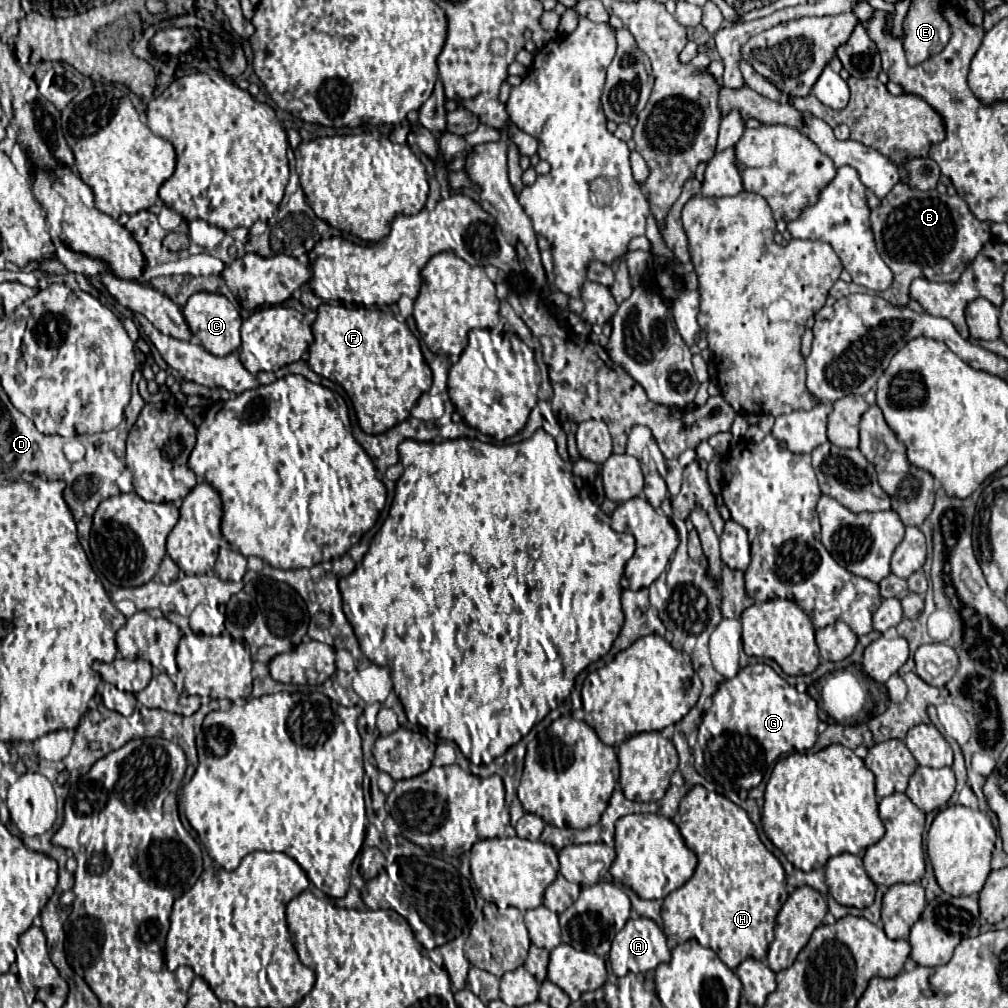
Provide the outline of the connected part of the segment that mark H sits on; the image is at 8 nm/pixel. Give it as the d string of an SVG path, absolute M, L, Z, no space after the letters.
M694 787L686 793L680 803L680 833L686 845L696 853L698 867L692 879L680 889L672 891L662 903L662 921L666 937L674 936L672 946L696 939L702 946L710 947L718 953L724 965L736 969L746 959L764 959L770 943L774 941L774 923L776 915L788 899L786 891L786 873L780 861L764 847L758 837L754 823L748 819L746 811L734 805L730 799L718 793L710 793L704 787Z

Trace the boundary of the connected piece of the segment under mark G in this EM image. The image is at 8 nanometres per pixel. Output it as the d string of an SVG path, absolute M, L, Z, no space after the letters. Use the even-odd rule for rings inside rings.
M748 665L740 669L734 679L726 679L720 689L712 697L710 709L704 713L702 723L698 727L698 741L692 751L696 771L710 783L720 785L726 791L740 791L740 789L754 789L764 779L766 771L782 757L798 751L806 751L814 747L818 739L818 705L816 701L806 695L798 693L786 679L782 679L772 667L768 665Z

